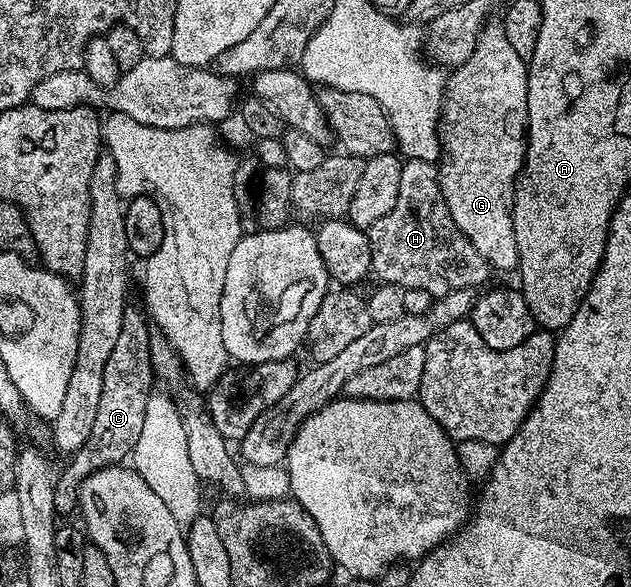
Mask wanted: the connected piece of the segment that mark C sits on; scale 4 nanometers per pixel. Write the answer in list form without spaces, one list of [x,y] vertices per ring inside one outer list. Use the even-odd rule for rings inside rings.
[[[127,304],[123,324],[120,327],[119,338],[115,342],[108,362],[104,365],[103,384],[100,389],[99,406],[96,409],[95,422],[92,424],[88,439],[80,449],[67,460],[68,465],[59,472],[54,483],[54,512],[74,513],[78,504],[79,487],[84,480],[93,472],[98,472],[102,468],[115,467],[123,464],[134,451],[136,442],[140,439],[141,430],[144,425],[144,412],[147,409],[147,401],[151,394],[150,385],[154,382],[153,363],[151,361],[151,341],[152,334],[147,314],[134,304]]]

